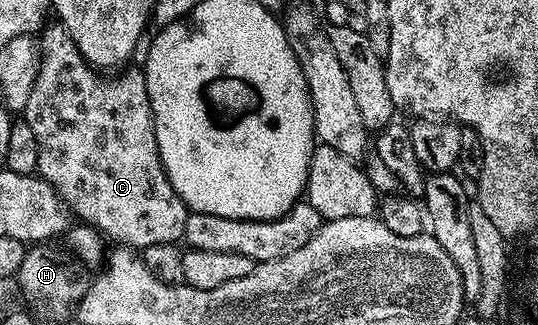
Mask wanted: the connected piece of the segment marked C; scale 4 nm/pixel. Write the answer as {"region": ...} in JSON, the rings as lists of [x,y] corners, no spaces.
{"region":[[[58,23],[51,24],[42,30],[37,83],[33,83],[29,103],[21,111],[29,127],[33,127],[33,135],[37,135],[38,176],[56,189],[70,212],[79,215],[80,222],[94,225],[116,246],[142,251],[153,244],[182,242],[189,210],[177,191],[173,191],[163,170],[146,72],[127,67],[114,75],[104,75],[92,69],[66,29]]]}

